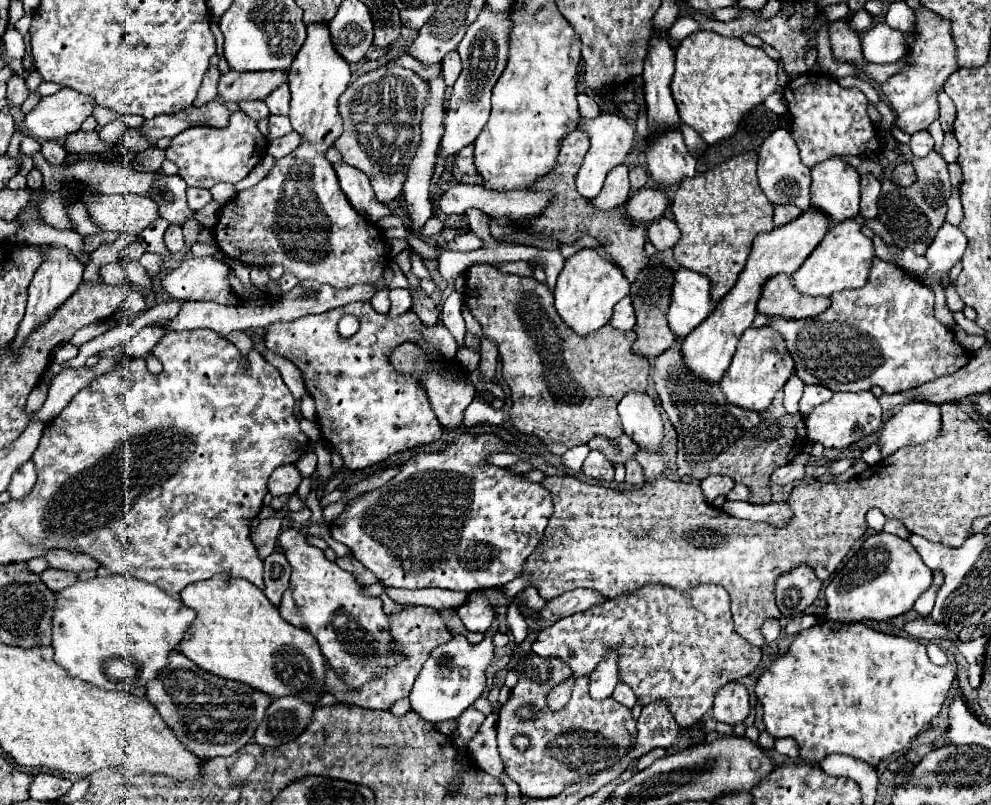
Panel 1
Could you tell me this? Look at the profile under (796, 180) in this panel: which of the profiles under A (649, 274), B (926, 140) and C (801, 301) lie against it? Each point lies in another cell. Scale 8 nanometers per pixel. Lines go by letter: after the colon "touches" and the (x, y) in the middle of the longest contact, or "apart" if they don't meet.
A: apart
B: apart
C: apart

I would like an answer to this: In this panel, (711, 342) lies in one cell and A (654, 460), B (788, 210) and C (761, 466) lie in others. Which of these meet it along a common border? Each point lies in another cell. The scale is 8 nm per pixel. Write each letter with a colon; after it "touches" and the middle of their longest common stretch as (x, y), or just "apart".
A: apart
B: touches (789, 222)
C: touches (689, 374)

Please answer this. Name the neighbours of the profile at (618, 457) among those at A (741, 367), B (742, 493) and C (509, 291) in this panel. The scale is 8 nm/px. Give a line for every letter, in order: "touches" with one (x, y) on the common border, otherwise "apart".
A: apart
B: apart
C: touches (604, 436)

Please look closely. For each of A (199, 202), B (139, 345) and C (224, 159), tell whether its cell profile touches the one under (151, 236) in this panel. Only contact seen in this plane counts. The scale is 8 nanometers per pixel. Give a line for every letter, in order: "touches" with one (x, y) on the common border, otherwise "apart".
A: apart
B: apart
C: apart

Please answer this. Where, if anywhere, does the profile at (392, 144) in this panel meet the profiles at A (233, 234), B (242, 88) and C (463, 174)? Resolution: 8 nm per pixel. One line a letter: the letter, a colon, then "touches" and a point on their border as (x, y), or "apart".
A: touches (340, 115)
B: apart
C: apart

